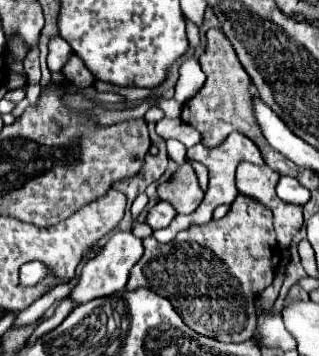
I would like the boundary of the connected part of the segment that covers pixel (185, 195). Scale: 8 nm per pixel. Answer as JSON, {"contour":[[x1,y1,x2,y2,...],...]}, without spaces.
{"contour":[[190,163,180,165,178,171,168,181,158,185,158,197,162,201,170,201,176,211,192,211,200,203,200,199,196,197,198,189,190,191,190,177,194,177,192,173,194,169]]}

